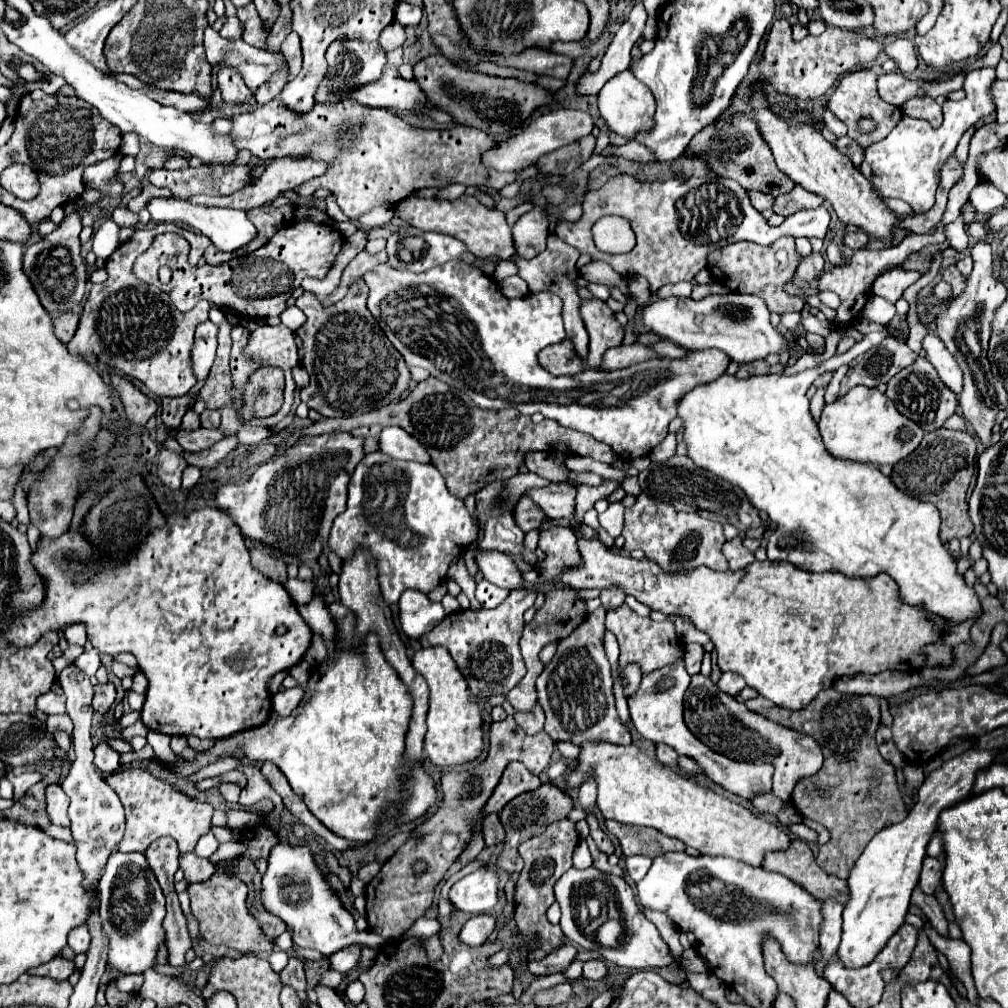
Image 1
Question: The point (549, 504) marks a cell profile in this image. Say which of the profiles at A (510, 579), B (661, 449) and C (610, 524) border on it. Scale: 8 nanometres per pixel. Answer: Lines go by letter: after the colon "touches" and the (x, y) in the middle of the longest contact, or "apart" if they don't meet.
A: apart
B: apart
C: apart

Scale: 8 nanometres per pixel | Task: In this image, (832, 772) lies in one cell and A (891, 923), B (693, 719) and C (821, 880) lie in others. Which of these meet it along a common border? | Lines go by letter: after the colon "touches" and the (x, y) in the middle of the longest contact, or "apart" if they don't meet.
A: touches (863, 851)
B: touches (796, 731)
C: touches (826, 871)

